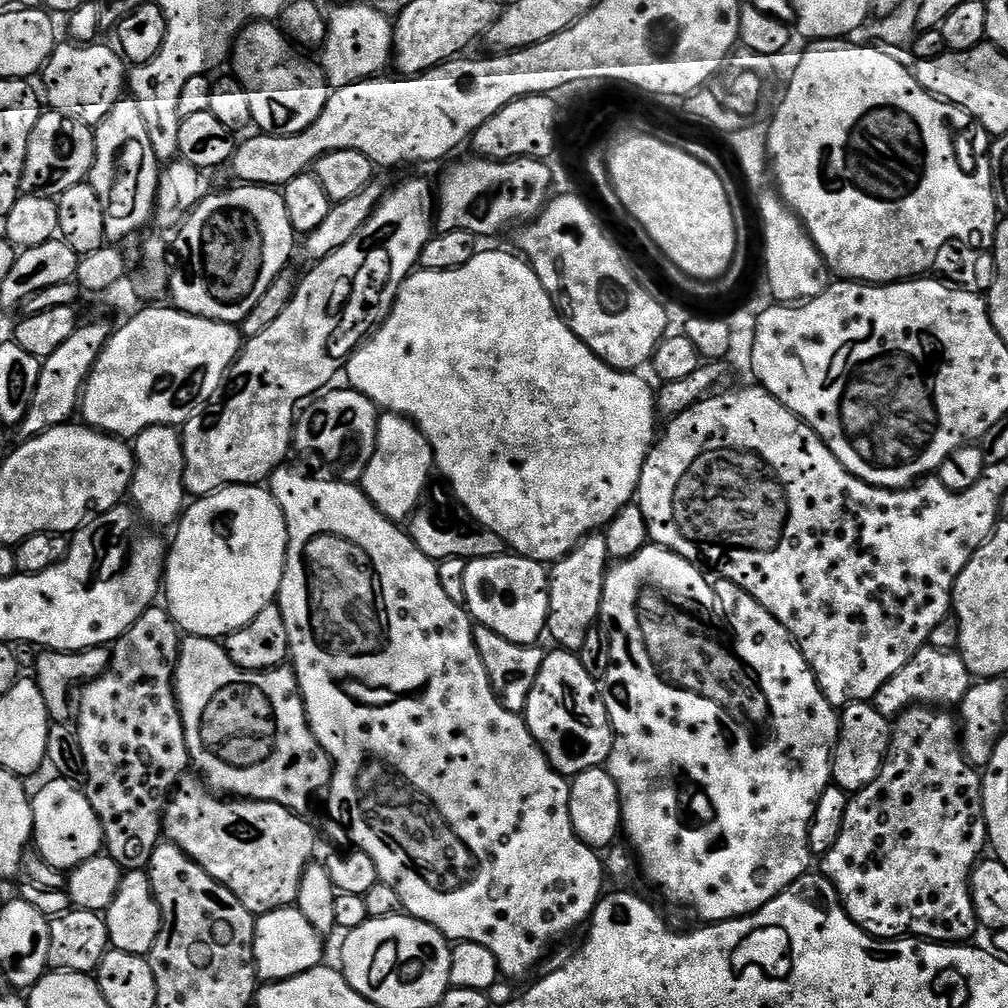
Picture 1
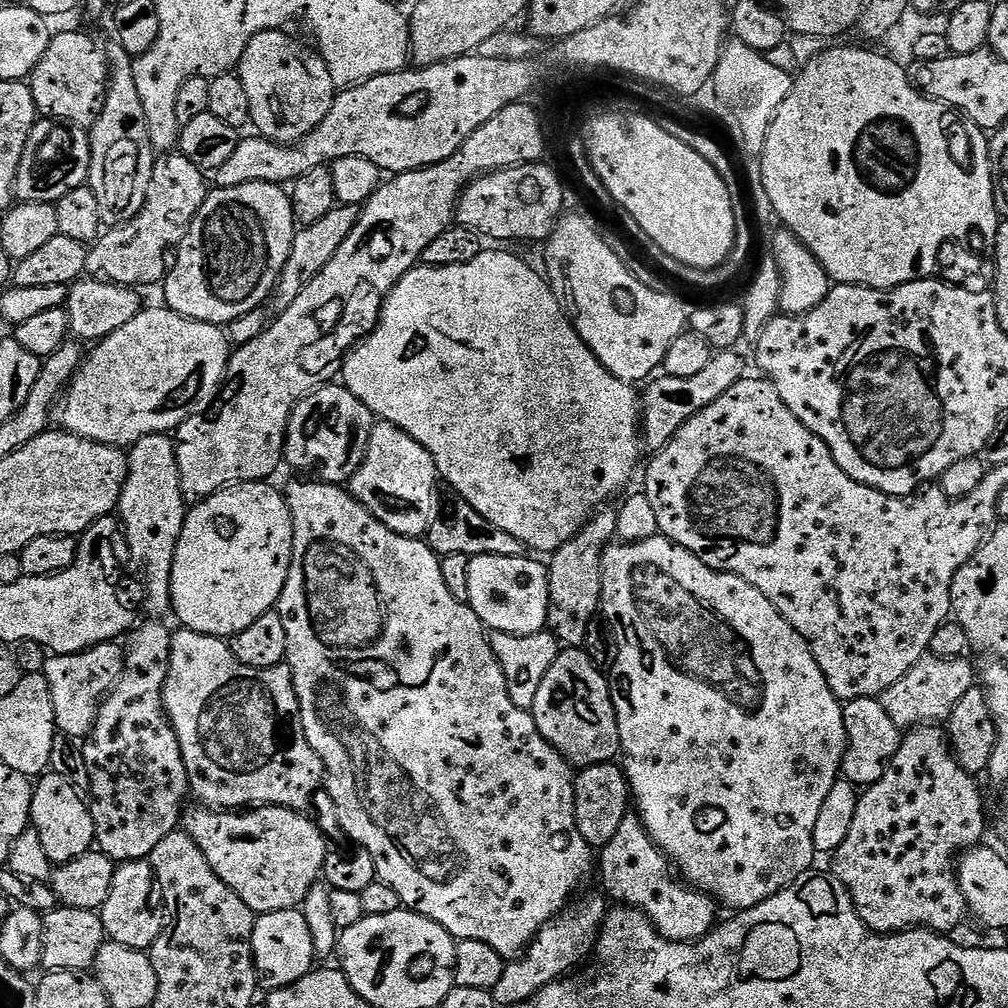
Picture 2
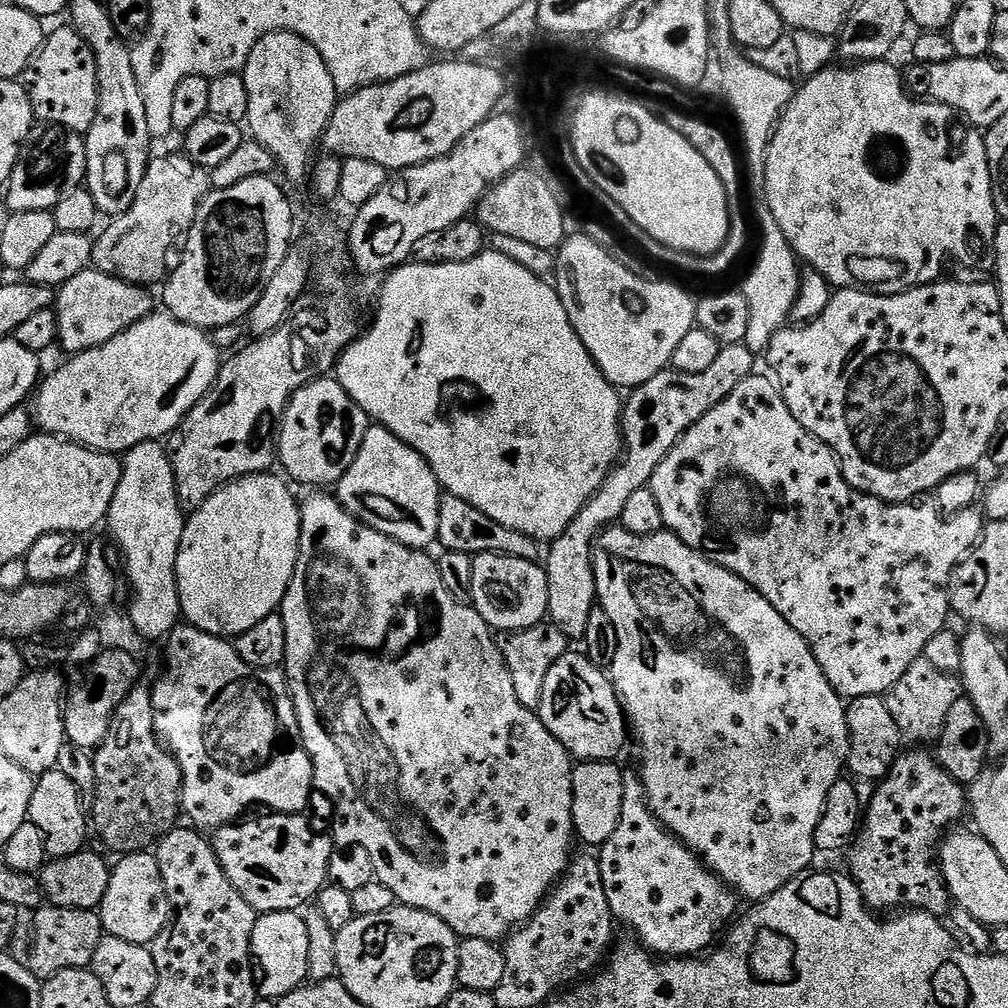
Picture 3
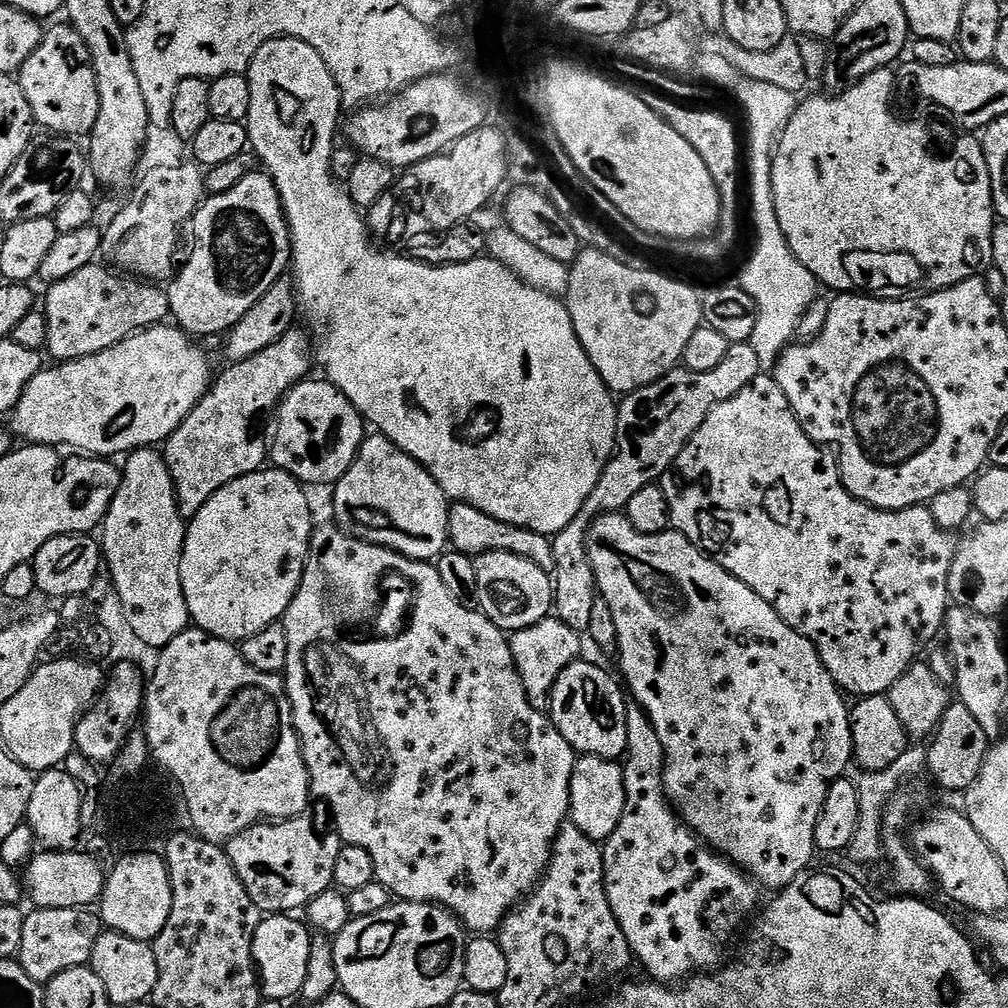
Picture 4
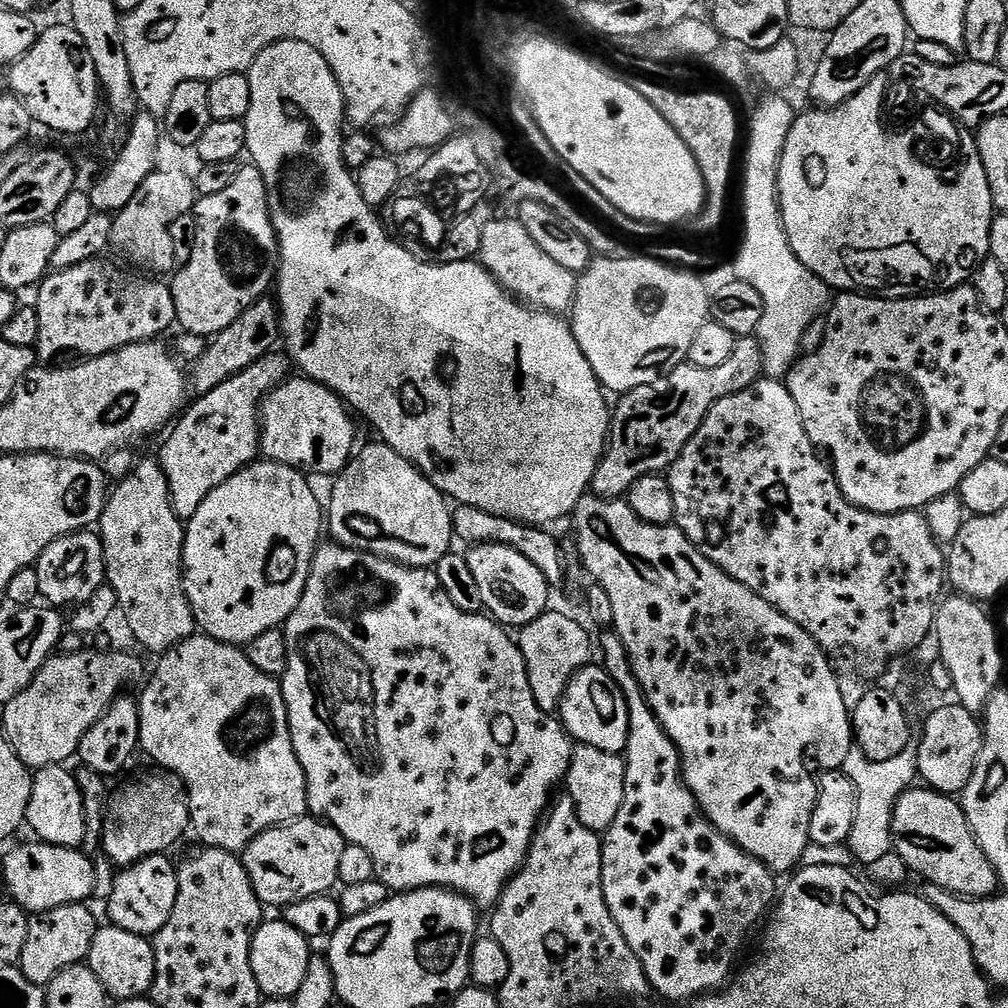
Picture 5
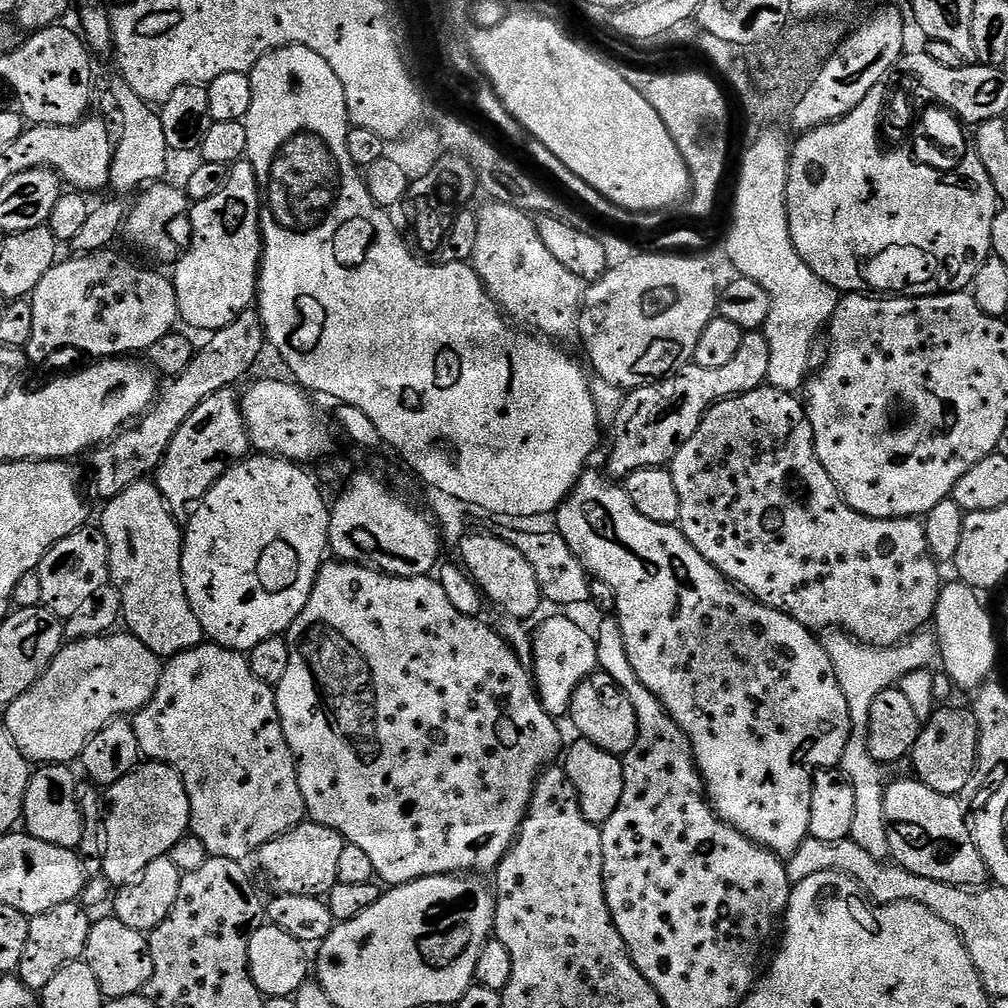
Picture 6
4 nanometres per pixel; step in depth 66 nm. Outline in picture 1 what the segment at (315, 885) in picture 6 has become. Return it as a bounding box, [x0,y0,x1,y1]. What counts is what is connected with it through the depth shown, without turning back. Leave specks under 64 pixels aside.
[163,778,316,914]

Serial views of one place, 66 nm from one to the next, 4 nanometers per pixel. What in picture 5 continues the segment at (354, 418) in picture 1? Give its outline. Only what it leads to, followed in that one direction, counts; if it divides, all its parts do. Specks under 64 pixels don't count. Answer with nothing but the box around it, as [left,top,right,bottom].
[260,378,357,477]

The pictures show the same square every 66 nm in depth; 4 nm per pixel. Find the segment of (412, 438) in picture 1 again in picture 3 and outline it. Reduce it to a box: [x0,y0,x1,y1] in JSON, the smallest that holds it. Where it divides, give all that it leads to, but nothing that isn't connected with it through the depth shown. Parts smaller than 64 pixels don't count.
[334,423,440,550]

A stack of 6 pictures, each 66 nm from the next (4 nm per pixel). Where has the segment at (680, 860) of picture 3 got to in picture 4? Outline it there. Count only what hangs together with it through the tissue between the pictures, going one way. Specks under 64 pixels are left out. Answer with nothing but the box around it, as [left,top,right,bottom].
[602,702,761,982]

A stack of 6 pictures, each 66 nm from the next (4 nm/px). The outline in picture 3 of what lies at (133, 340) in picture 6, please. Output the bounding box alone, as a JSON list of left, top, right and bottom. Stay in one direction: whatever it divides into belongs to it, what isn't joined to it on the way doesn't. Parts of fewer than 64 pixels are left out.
[54,270,154,354]

